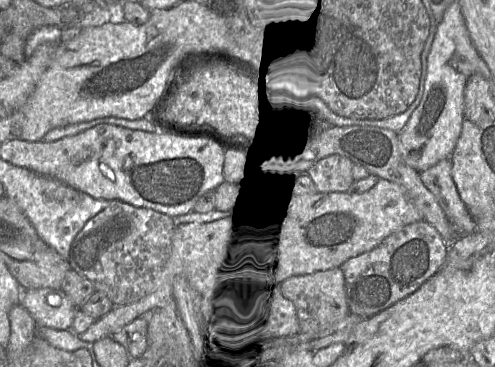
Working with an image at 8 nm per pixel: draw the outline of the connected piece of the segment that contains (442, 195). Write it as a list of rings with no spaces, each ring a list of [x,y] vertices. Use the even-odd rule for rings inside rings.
[[[446,158],[419,173],[424,186],[434,195],[448,221],[462,234],[476,231],[476,222],[460,198],[451,174],[452,160]]]

